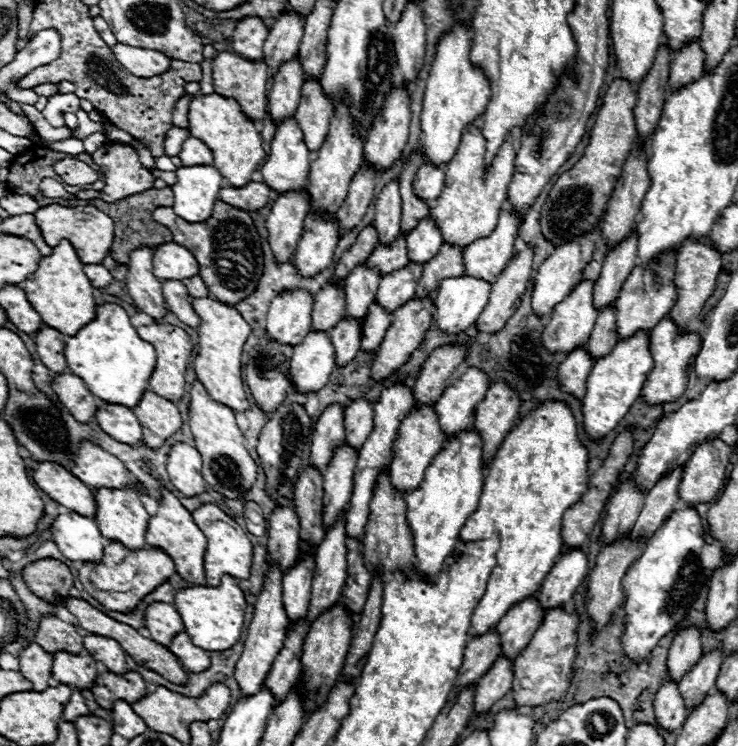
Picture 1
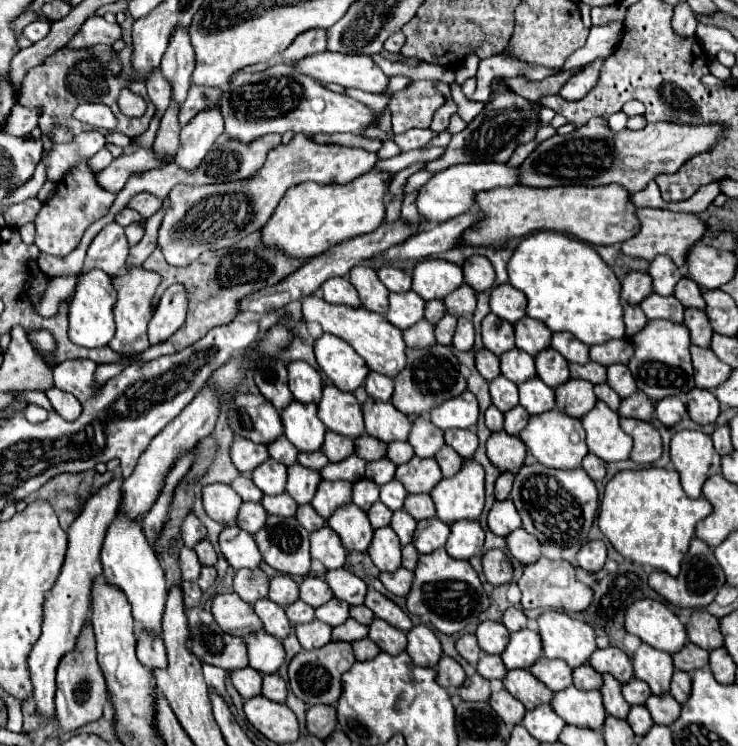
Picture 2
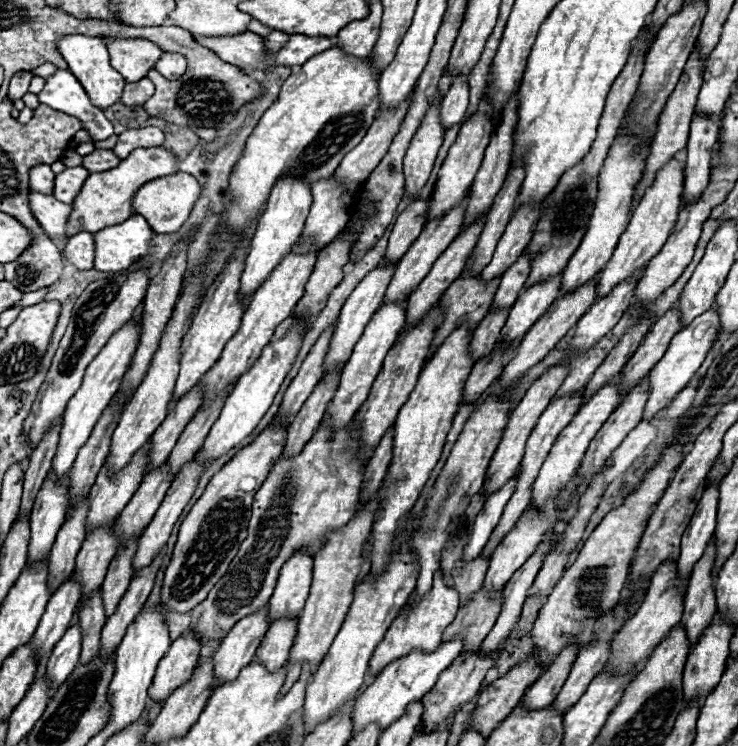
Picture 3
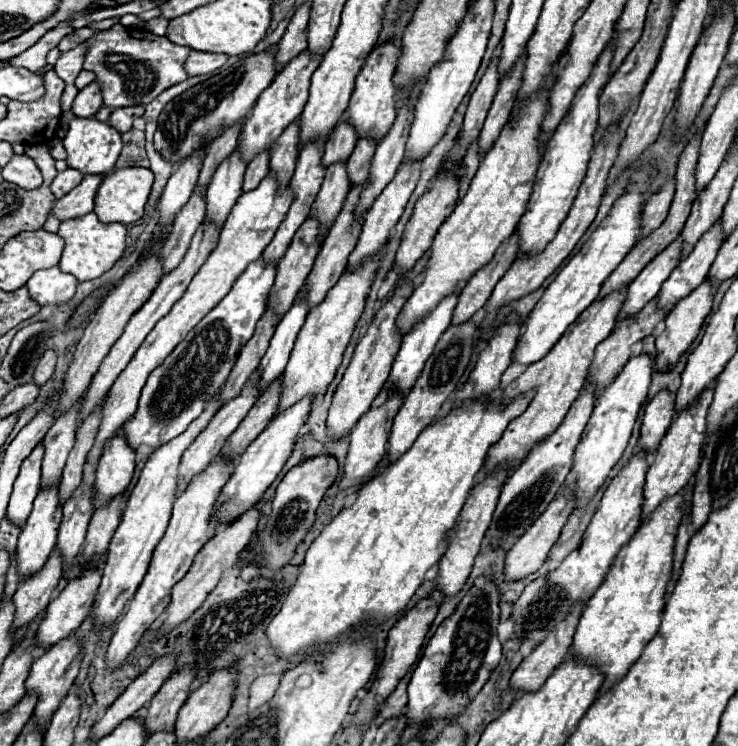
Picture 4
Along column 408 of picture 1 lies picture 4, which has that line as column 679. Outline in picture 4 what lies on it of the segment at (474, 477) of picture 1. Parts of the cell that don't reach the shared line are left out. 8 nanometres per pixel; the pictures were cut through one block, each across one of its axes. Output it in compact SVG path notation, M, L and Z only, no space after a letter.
M682 494L660 502L660 506L638 526L630 542L620 550L602 586L594 592L582 612L570 652L578 654L584 662L598 666L606 674L602 690L626 674L630 664L642 654L646 642L650 642L650 638L658 632L666 604L666 588L672 578L674 538L678 522L682 522L684 504L686 500Z

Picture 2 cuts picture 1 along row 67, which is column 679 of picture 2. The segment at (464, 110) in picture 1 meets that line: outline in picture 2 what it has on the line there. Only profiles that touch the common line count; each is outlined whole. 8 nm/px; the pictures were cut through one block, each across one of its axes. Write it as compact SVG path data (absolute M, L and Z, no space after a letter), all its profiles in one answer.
M680 430L670 442L670 458L688 498L700 498L708 478L720 474L720 456L710 436L700 430Z

